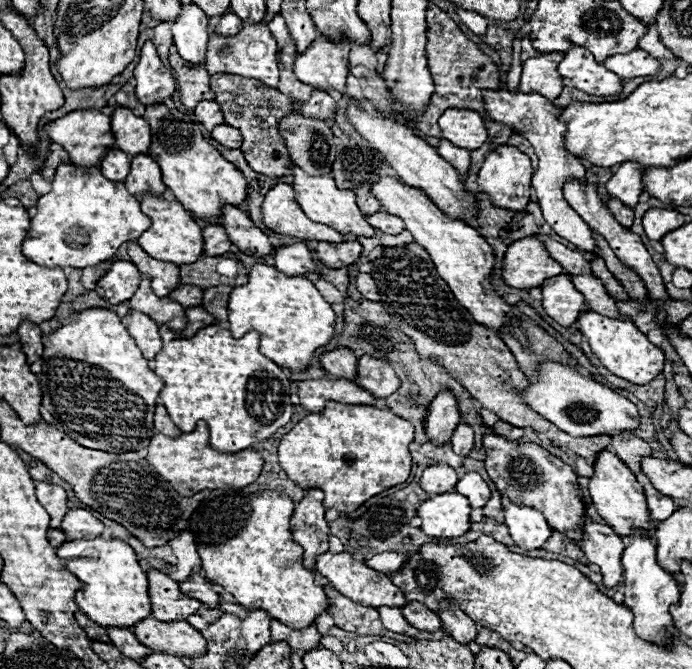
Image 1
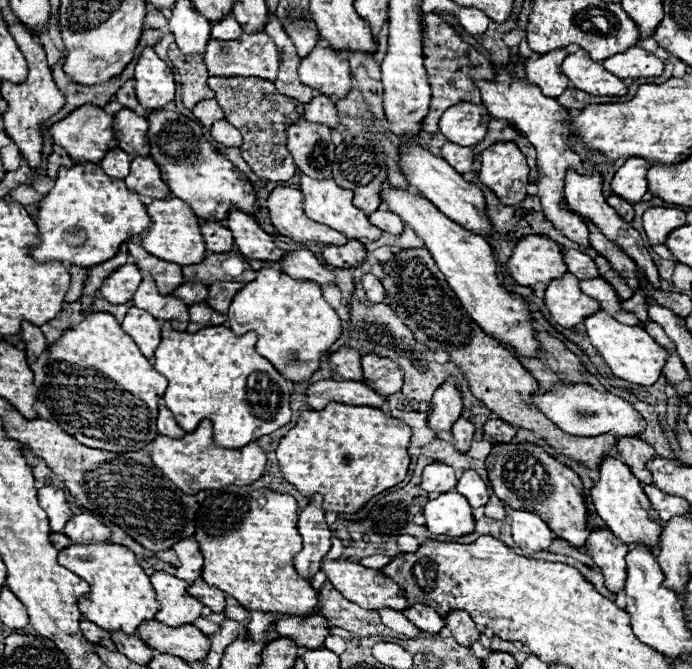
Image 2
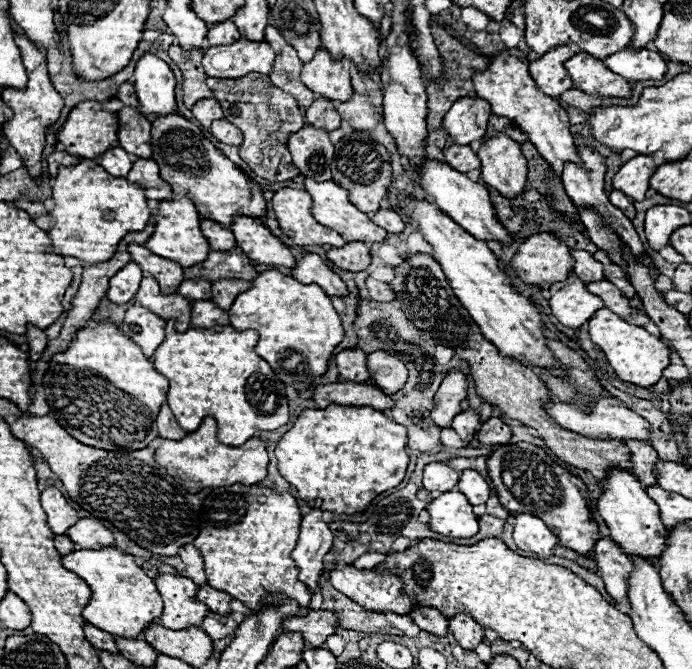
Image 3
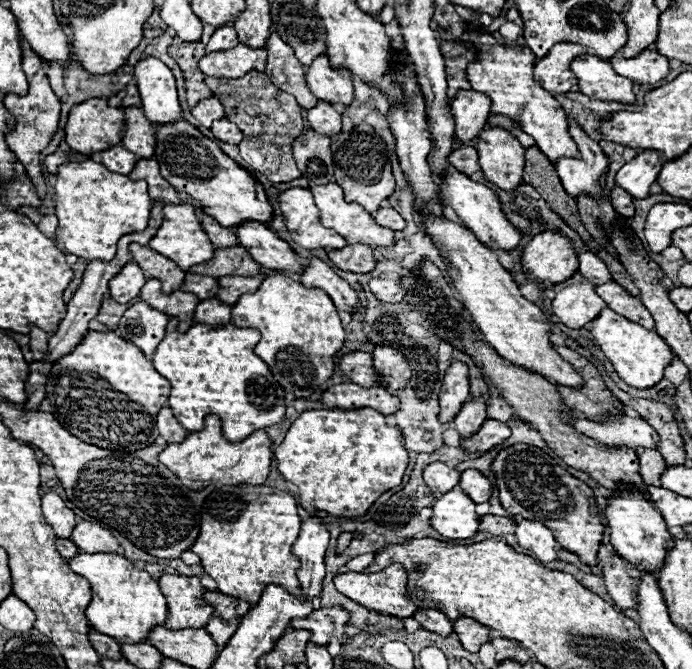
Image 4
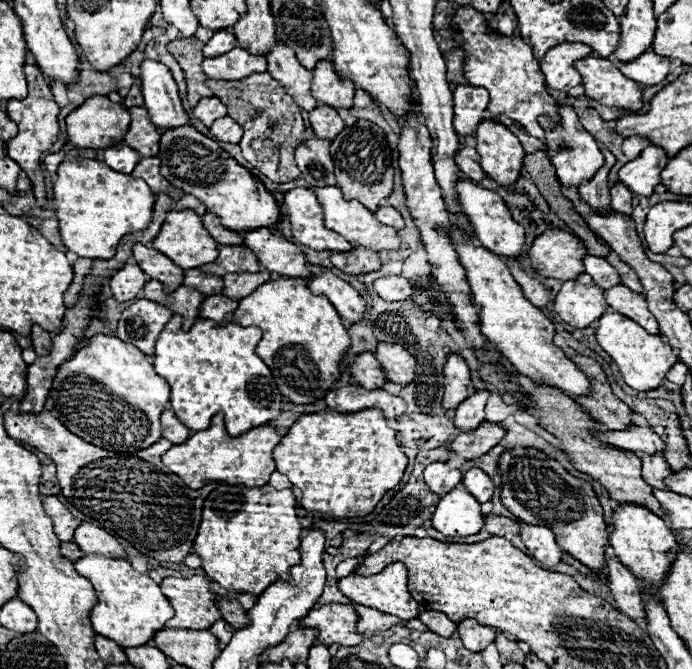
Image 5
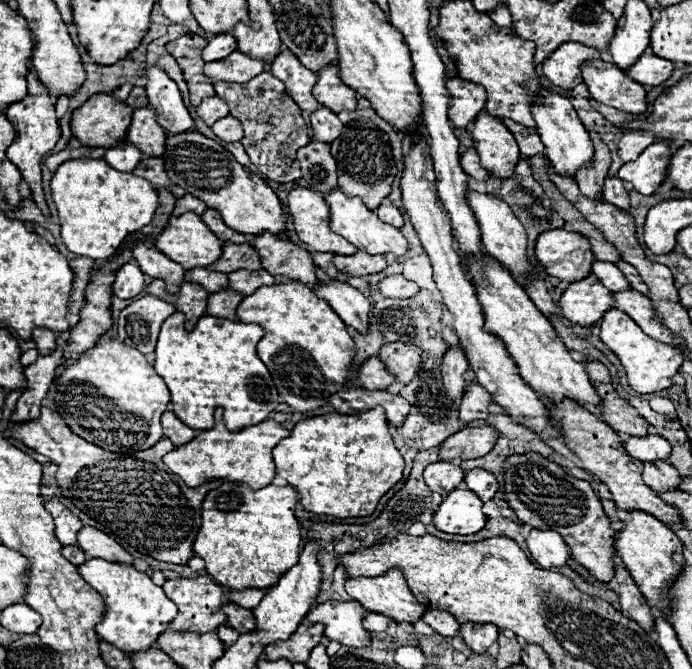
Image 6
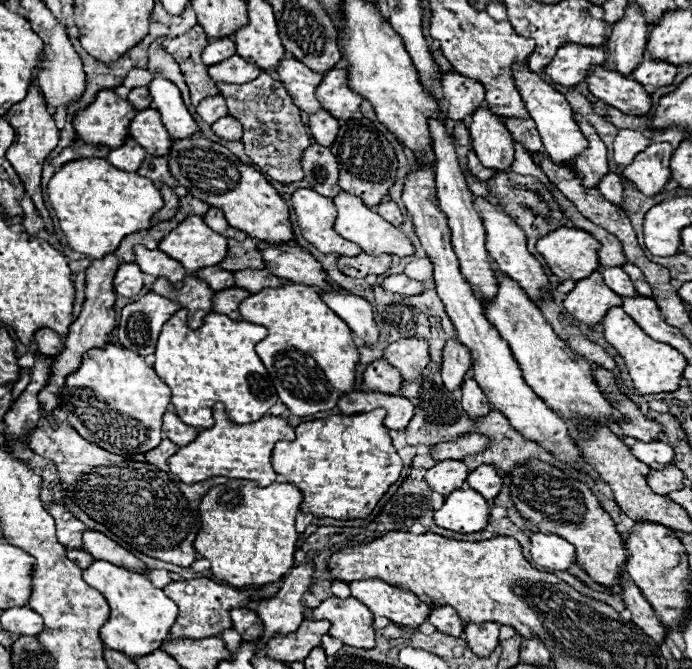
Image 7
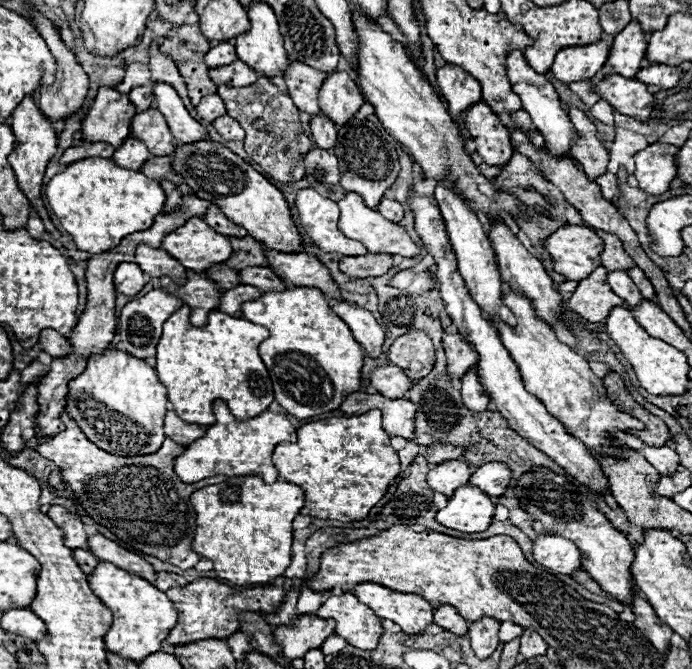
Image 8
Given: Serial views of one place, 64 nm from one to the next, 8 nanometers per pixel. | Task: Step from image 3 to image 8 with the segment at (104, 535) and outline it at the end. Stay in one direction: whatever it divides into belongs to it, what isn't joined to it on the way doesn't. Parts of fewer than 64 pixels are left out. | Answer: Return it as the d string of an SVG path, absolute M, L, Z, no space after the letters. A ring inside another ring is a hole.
M94 534L94 536L88 536L88 542L90 542L90 550L94 556L98 556L100 560L106 560L106 562L112 562L148 582L156 582L156 570L152 568L150 562L146 562L144 558L140 558L138 554L118 546L116 542L104 538L102 534Z

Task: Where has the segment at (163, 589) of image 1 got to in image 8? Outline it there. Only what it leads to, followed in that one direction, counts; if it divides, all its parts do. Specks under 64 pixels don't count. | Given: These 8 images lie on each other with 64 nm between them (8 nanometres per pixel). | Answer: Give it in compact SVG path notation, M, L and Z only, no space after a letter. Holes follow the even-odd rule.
M212 578L194 580L182 588L170 588L166 594L178 610L178 624L168 634L166 646L172 650L174 646L190 644L196 640L208 640L208 638L224 640L240 630L238 616L242 612L272 614L272 612L276 612L276 606L280 606L280 602L284 602L284 594L288 594L288 590L292 590L292 580L286 580L282 586L248 588L248 590L238 590L238 592L236 592L236 588L220 584L218 580L212 580Z

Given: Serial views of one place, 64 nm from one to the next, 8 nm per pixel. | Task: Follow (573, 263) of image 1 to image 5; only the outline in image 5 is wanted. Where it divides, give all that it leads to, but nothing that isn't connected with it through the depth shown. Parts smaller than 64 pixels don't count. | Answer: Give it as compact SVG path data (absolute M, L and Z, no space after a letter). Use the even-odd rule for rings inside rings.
M586 256L586 258L584 258L584 268L586 268L586 274L590 274L590 276L594 278L594 282L596 282L598 286L602 286L602 288L622 284L622 280L618 278L616 268L610 266L604 258Z

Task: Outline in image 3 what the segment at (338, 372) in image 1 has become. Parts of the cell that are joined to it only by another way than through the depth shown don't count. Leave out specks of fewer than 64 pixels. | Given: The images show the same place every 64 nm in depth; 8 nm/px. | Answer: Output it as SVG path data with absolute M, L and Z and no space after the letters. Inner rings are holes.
M344 350L336 356L336 366L342 378L358 382L358 384L370 384L370 372L366 366L366 354L362 350Z

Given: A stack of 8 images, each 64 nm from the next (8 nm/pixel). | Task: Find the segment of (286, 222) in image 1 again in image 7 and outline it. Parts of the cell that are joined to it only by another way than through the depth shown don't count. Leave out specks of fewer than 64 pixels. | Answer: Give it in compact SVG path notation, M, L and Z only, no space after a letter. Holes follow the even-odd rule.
M300 188L292 194L292 206L302 236L310 244L314 244L322 254L338 254L338 256L362 254L360 246L336 234L334 230L336 206L330 198L320 196L312 188Z

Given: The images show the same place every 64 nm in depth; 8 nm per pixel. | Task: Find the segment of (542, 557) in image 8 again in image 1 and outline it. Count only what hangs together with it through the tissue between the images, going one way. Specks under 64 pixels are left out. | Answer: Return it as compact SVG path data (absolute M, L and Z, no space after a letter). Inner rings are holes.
M506 500L504 518L506 518L506 526L510 528L514 542L524 550L542 548L548 534L552 534L552 528L546 524L544 516L534 508L518 506Z

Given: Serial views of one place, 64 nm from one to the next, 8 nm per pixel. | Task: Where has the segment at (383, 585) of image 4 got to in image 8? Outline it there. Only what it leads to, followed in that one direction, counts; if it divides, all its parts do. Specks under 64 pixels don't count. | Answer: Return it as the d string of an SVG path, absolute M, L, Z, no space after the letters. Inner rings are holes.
M364 582L354 588L354 596L380 618L396 622L406 634L424 634L426 626L432 624L434 608L418 594L402 594L374 582Z

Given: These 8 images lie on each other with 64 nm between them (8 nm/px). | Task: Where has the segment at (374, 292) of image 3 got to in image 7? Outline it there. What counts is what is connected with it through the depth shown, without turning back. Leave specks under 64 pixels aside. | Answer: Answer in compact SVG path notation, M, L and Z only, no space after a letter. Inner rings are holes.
M394 274L394 276L388 276L382 284L386 290L390 292L396 292L396 294L404 294L404 296L416 296L416 294L422 294L424 292L424 284L418 282L418 280L412 280L408 278L406 274Z

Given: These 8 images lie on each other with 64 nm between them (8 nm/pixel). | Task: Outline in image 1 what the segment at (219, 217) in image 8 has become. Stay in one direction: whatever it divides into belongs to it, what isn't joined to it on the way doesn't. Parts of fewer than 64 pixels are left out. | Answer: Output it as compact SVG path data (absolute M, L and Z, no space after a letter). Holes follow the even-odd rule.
M206 226L202 228L204 234L204 254L206 256L216 256L216 254L224 254L230 250L232 242L226 234L226 230L222 226Z

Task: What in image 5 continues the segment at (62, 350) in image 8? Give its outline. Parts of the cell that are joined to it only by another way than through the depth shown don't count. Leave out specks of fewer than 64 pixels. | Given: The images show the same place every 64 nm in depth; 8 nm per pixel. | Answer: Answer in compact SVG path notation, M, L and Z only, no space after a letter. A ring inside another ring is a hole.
M32 326L30 338L32 338L32 346L34 346L38 356L50 354L50 350L52 350L52 334L50 332L42 330L40 326Z

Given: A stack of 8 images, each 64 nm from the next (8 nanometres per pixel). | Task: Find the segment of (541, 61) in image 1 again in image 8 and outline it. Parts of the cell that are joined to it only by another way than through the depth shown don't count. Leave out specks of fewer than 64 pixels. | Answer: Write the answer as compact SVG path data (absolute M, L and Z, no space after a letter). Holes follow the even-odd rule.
M598 40L586 46L562 48L556 54L550 72L554 74L554 78L558 78L564 84L590 80L608 60L610 44L612 44L610 40Z

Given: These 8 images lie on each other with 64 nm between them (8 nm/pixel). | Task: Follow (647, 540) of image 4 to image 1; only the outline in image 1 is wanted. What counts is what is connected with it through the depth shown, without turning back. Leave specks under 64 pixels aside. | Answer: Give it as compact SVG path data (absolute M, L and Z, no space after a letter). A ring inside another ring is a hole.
M608 450L598 454L596 464L594 464L594 476L590 478L588 488L590 488L592 502L598 510L598 514L608 522L608 526L614 528L614 532L618 536L628 536L628 534L632 534L634 528L648 530L648 536L652 536L652 532L656 530L656 524L652 522L652 518L648 514L642 484L636 480L632 470L618 456L614 456Z

